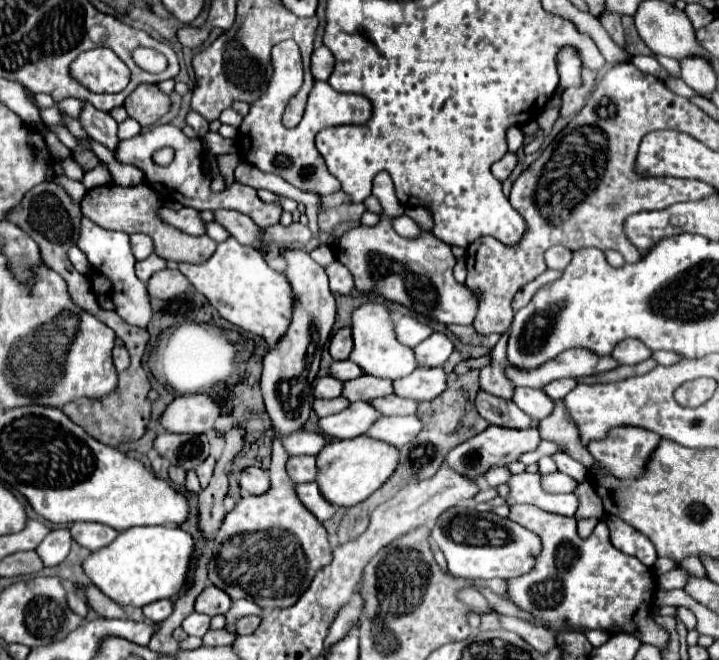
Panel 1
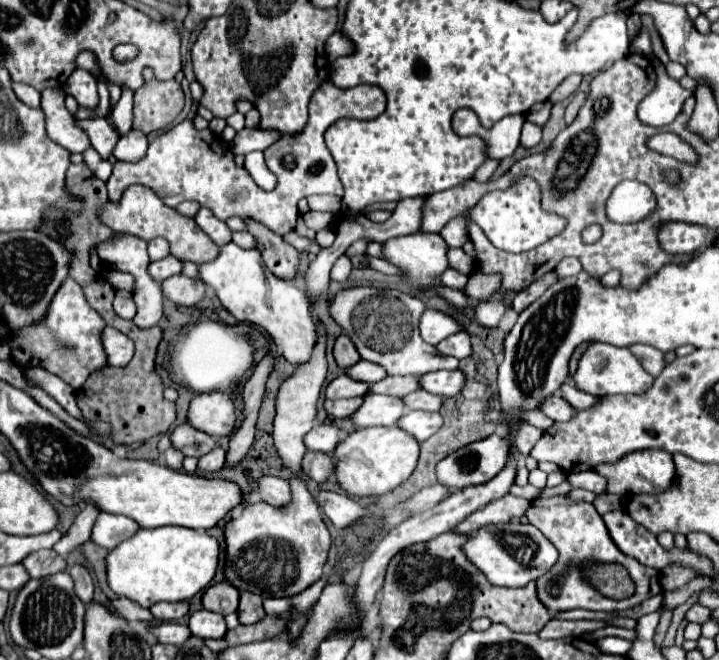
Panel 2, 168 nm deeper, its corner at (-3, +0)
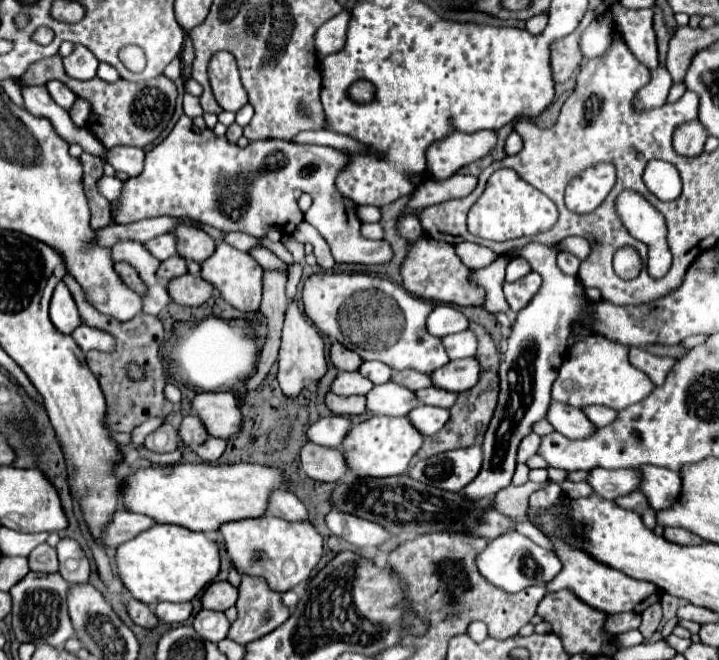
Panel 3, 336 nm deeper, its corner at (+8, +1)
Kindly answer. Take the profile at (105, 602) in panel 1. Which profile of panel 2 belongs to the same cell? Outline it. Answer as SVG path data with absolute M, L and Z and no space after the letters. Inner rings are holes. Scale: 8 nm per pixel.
M116 597L116 599L110 601L110 605L112 605L112 609L114 609L120 617L124 617L126 621L150 621L150 619L152 619L152 613L150 613L148 609L144 609L144 607L136 605L136 603L132 603L132 601L126 599L126 597Z

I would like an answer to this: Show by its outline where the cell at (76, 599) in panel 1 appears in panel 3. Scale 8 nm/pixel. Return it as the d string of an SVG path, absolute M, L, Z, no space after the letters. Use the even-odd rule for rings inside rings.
M61 538L57 544L57 554L59 554L59 574L69 584L85 584L89 580L91 572L89 560L77 540Z

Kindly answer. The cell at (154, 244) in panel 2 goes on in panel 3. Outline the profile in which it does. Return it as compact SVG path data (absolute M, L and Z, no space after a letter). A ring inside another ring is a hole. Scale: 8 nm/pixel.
M175 234L157 236L157 238L149 240L149 242L145 242L145 246L159 260L167 260L169 256L175 256L177 254L177 238L175 238Z

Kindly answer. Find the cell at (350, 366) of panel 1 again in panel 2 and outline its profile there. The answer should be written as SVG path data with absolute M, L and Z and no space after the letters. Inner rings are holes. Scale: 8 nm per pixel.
M358 361L350 369L346 369L346 375L352 377L352 379L356 379L356 381L376 383L376 381L380 381L380 379L386 377L386 371L380 369L380 365L374 365L370 361Z

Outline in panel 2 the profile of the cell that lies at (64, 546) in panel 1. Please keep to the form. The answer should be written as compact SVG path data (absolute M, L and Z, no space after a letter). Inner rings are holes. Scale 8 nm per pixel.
M87 503L85 509L81 511L69 531L62 535L62 539L54 545L56 553L60 553L62 557L66 557L70 551L74 551L78 545L84 544L90 540L91 529L100 514L100 511L92 505Z

